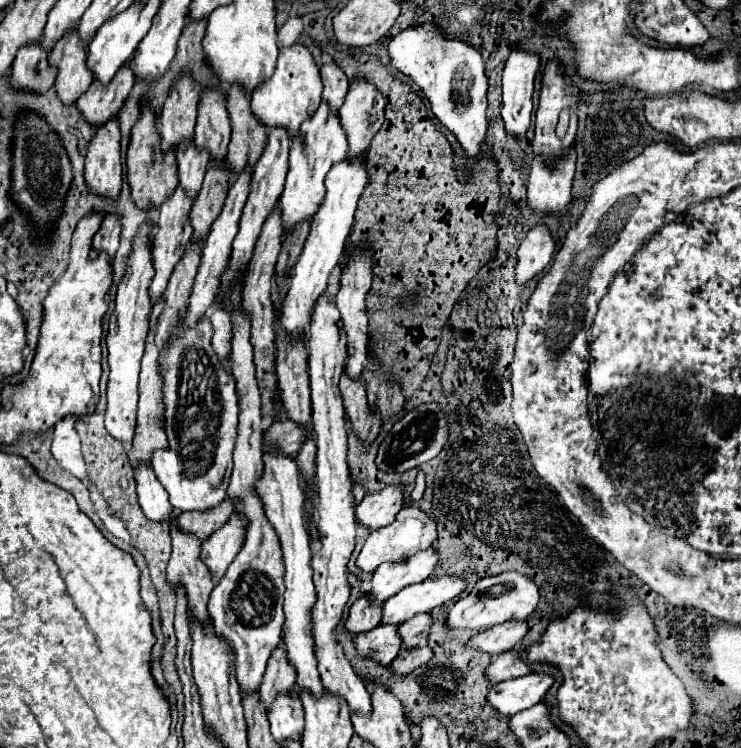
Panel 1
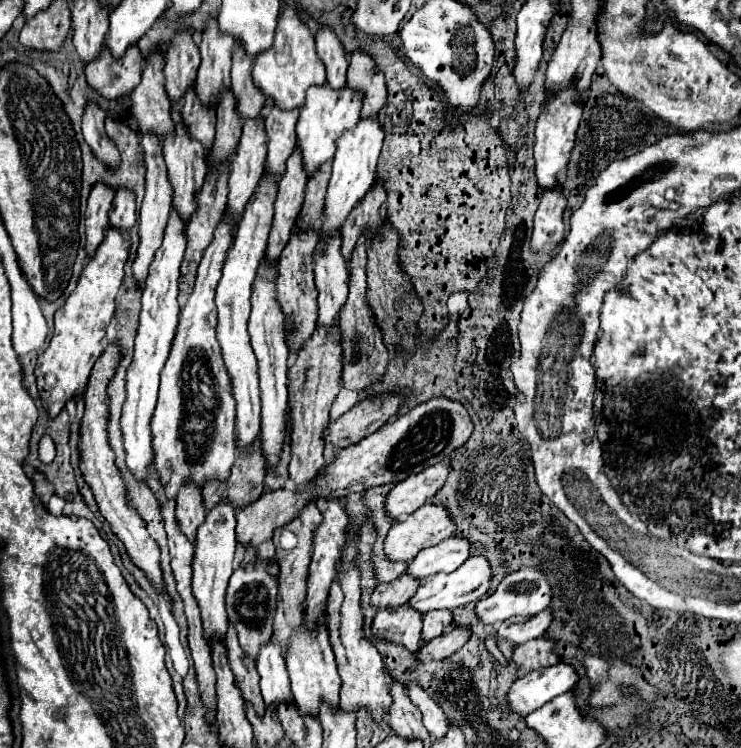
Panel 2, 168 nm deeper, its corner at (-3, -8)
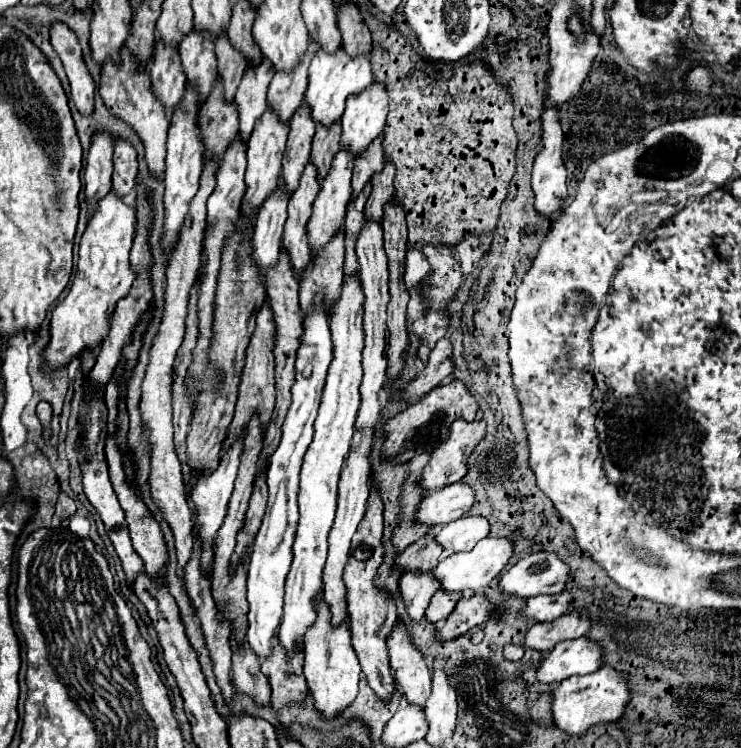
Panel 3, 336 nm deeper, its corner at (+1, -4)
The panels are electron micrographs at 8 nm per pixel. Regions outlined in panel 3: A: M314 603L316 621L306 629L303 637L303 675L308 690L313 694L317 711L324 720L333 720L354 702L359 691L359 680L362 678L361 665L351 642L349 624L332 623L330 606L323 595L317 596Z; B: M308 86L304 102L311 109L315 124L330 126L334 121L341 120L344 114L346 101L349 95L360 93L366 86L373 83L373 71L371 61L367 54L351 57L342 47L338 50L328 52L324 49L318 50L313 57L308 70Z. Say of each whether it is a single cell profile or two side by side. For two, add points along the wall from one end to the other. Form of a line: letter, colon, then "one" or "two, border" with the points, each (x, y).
A: one
B: one

